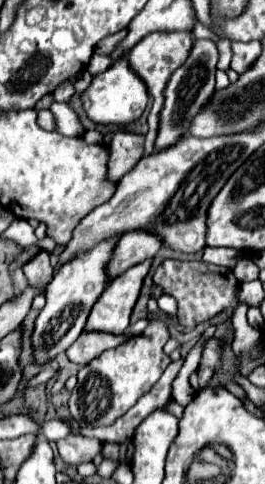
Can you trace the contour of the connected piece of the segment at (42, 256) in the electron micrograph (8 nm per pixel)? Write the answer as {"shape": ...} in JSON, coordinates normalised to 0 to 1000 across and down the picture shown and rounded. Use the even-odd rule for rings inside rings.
{"shape":[[[147,514],[147,523],[87,548],[87,560],[117,589],[170,593],[192,581],[192,564],[200,564],[200,552],[185,548],[185,519]]]}

